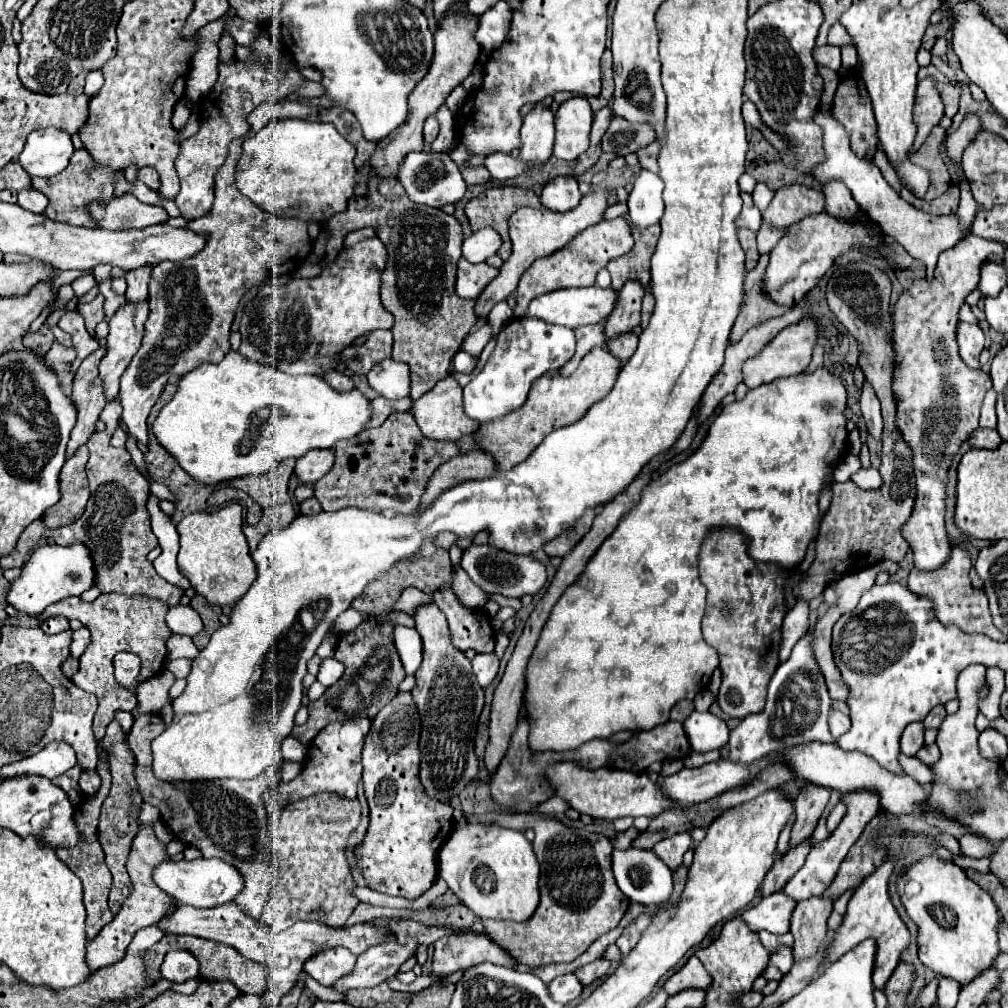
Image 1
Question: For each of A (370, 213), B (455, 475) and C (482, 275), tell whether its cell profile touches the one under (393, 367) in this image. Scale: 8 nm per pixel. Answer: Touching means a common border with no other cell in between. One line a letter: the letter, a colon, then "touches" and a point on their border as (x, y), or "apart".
A: touches (408, 370)
B: apart
C: apart

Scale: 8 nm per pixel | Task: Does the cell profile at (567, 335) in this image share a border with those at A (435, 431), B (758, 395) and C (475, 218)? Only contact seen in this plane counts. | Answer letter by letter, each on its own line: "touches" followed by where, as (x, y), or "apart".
A: touches (463, 408)
B: apart
C: apart

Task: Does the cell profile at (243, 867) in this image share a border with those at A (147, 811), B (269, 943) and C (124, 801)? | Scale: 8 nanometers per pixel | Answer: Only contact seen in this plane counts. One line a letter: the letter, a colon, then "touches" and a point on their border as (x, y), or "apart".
A: touches (155, 807)
B: touches (244, 912)
C: touches (134, 761)

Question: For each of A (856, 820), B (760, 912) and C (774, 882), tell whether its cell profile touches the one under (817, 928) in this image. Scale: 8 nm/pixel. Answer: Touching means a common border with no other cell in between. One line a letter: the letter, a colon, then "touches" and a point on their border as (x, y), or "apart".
A: touches (810, 897)
B: touches (791, 916)
C: apart

